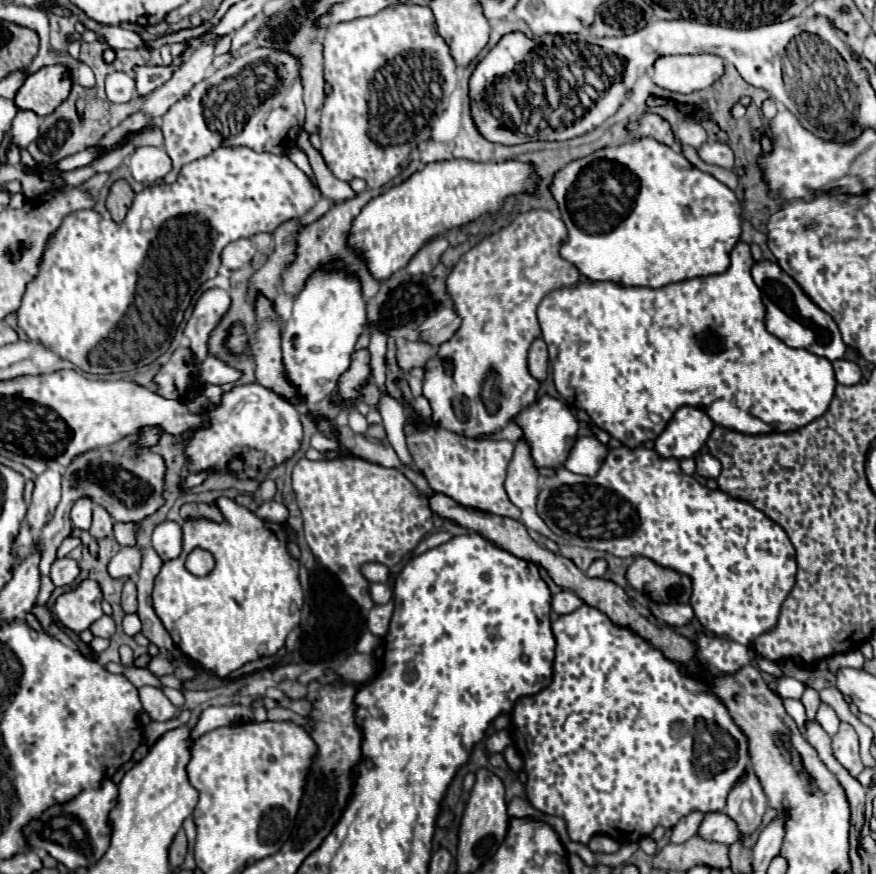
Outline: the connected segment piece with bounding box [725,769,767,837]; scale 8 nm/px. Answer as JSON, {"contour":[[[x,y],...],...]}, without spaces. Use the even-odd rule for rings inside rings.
{"contour":[[[747,769],[747,777],[731,789],[725,805],[725,813],[733,817],[739,825],[739,831],[743,837],[751,831],[755,831],[761,825],[761,817],[765,813],[767,795],[763,793],[763,787],[759,785],[759,779],[751,769]]]}

